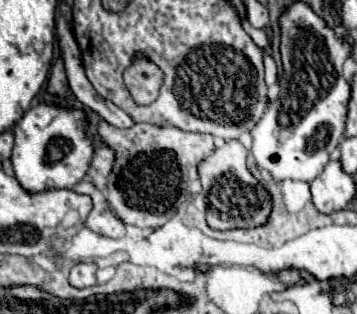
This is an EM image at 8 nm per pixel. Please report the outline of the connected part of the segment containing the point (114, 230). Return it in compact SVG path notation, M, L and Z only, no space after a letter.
M83 180L79 182L75 188L75 192L79 194L87 194L91 196L93 200L93 210L85 222L87 228L91 228L93 232L99 232L103 236L109 236L109 238L123 238L125 236L125 224L113 214L109 202L105 200L105 196L95 188L93 182L89 180Z

